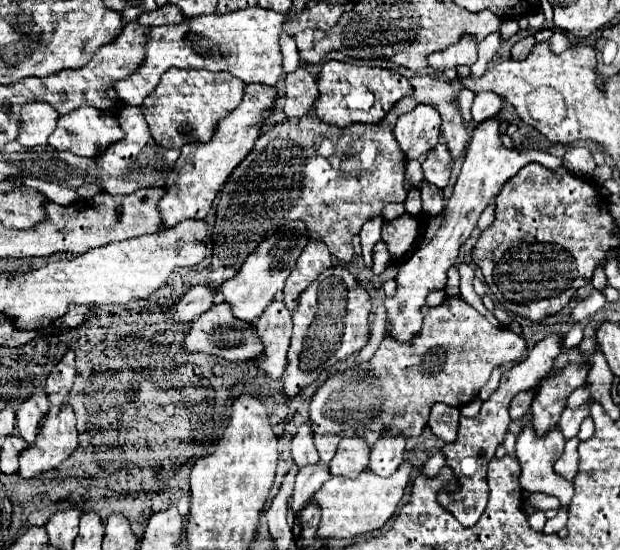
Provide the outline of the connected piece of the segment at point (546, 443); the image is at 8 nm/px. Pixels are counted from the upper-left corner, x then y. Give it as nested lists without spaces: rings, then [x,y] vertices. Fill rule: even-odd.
[[[527,421],[523,431],[519,433],[517,437],[517,459],[521,463],[521,477],[519,477],[519,483],[521,483],[521,489],[527,493],[533,493],[533,491],[539,491],[539,493],[547,493],[547,495],[555,495],[563,507],[569,507],[569,501],[573,497],[573,485],[569,481],[565,481],[563,477],[559,477],[555,471],[553,471],[553,463],[563,455],[563,449],[565,449],[565,437],[561,437],[561,431],[557,431],[555,427],[549,429],[547,433],[539,435],[535,429],[533,429],[533,423]]]

